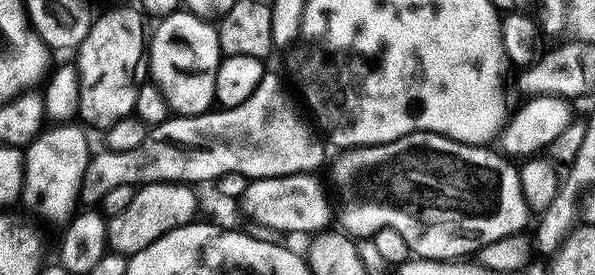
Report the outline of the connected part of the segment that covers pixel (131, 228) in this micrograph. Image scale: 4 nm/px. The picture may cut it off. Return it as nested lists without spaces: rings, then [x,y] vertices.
[[[145,183],[134,193],[130,205],[122,213],[111,216],[108,225],[108,251],[117,255],[134,256],[146,245],[154,245],[158,237],[176,227],[184,227],[197,218],[196,195],[183,183]]]

